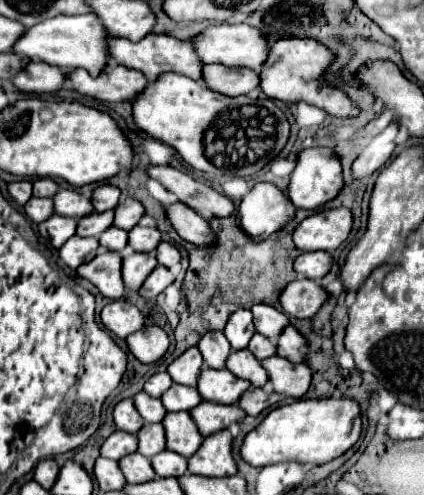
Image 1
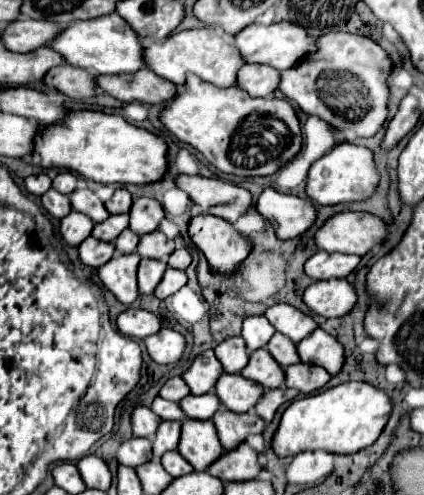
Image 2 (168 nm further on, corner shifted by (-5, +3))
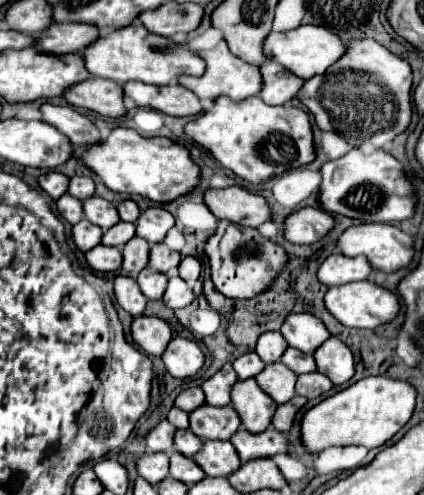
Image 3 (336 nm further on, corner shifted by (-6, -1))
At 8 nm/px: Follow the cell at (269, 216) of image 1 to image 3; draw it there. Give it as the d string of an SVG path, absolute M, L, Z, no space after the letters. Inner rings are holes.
M298 208L284 218L284 240L292 244L312 244L328 234L334 218L322 208Z

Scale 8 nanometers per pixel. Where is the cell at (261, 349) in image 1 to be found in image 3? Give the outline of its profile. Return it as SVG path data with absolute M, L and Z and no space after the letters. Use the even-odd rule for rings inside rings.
M286 348L286 352L282 354L280 358L292 372L296 374L306 374L306 372L314 372L316 370L316 364L314 364L314 358L310 354L304 354L296 348Z

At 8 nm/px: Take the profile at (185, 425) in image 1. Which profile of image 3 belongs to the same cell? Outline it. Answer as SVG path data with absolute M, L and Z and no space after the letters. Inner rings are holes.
M206 440L192 460L204 470L206 476L228 476L242 462L228 440Z

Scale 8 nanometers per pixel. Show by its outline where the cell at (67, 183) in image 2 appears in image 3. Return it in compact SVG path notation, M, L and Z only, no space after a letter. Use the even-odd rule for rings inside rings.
M86 176L70 178L68 194L78 198L78 200L86 200L88 196L94 196L94 182L92 182L92 178L86 178Z

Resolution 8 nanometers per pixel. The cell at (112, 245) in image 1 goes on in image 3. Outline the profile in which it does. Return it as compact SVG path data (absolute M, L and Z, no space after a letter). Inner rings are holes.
M134 236L122 248L122 256L124 256L122 270L126 274L138 274L142 268L148 266L148 252L150 252L148 242L142 240L142 238L138 238L138 236Z

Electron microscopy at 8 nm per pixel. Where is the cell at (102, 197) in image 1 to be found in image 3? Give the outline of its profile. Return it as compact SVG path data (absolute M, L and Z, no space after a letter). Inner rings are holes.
M132 200L120 202L120 204L116 206L116 210L118 210L118 214L120 214L120 220L124 220L124 222L136 222L136 218L138 218L138 214L140 214L136 202L132 202Z

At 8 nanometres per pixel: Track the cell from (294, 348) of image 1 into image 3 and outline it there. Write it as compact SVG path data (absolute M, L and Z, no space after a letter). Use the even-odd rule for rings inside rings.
M328 338L312 356L318 372L326 374L332 384L344 384L354 376L352 352L340 338Z

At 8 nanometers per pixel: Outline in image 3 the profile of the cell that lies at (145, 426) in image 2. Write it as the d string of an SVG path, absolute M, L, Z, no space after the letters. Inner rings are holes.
M160 420L148 434L146 434L146 450L148 452L172 452L172 438L174 438L174 426L170 426L168 420Z

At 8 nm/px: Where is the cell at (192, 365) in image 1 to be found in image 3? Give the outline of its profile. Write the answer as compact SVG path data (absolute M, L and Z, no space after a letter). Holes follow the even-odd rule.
M226 362L212 378L208 378L202 384L204 396L206 396L206 404L212 406L226 406L230 404L230 386L238 380L238 376L234 374L234 368L230 362Z

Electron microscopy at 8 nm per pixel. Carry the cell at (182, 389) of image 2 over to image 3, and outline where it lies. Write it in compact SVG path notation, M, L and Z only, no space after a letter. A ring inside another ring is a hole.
M186 388L182 390L176 400L174 400L174 406L182 408L184 412L192 412L194 408L202 406L204 404L204 394L202 394L202 388Z

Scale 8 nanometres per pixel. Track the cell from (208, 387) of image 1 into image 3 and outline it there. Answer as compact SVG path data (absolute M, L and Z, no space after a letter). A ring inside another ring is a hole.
M254 378L248 380L238 380L232 386L230 392L232 398L232 408L238 412L242 426L248 432L262 432L270 424L270 418L276 410L276 402L266 396L260 386L254 382Z

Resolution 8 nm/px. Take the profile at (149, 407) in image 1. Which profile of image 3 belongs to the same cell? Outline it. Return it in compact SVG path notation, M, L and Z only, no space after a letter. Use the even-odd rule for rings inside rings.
M176 406L168 410L166 420L168 420L172 426L176 426L176 428L188 428L188 414L186 414L184 410L178 410Z

